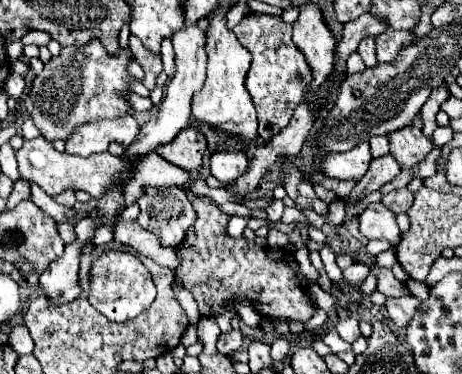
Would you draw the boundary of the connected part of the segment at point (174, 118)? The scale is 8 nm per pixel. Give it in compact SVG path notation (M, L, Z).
M198 23L186 25L180 31L176 31L176 35L172 35L172 43L174 43L174 53L176 53L176 71L174 71L174 77L166 85L166 99L162 99L160 111L156 115L156 121L154 123L146 123L140 129L140 133L136 135L136 139L130 145L130 149L124 153L130 159L138 157L138 155L144 155L148 151L154 151L154 147L160 145L160 143L172 141L178 135L178 131L188 125L188 119L192 115L192 109L190 109L192 95L196 91L200 91L200 87L204 83L204 77L206 77L206 51L204 51L206 31L202 31L198 27Z

